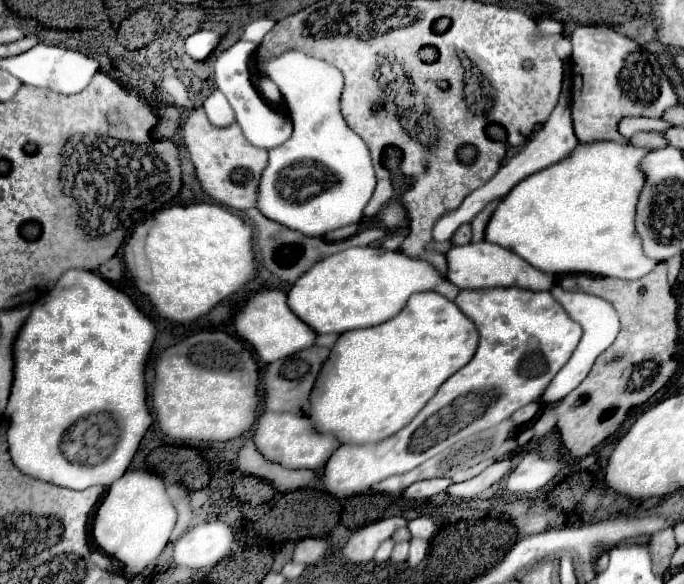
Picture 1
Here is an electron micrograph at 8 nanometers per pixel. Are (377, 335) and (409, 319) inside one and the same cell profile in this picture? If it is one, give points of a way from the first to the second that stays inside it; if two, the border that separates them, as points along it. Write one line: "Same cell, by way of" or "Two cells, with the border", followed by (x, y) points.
Same cell, by way of (378, 341), (390, 329)

